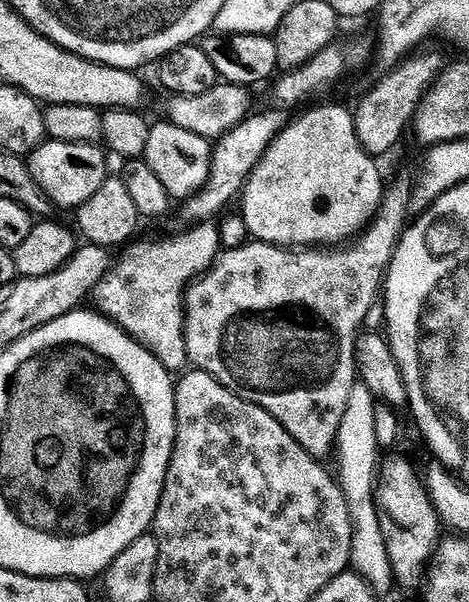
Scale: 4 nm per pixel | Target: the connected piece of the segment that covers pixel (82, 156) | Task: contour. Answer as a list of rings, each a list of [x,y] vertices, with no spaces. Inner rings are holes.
[[[48,139],[39,145],[29,156],[29,167],[37,186],[51,199],[56,209],[71,208],[78,210],[108,179],[107,160],[104,149],[95,142],[65,142]],[[104,156],[104,157],[103,157]]]

